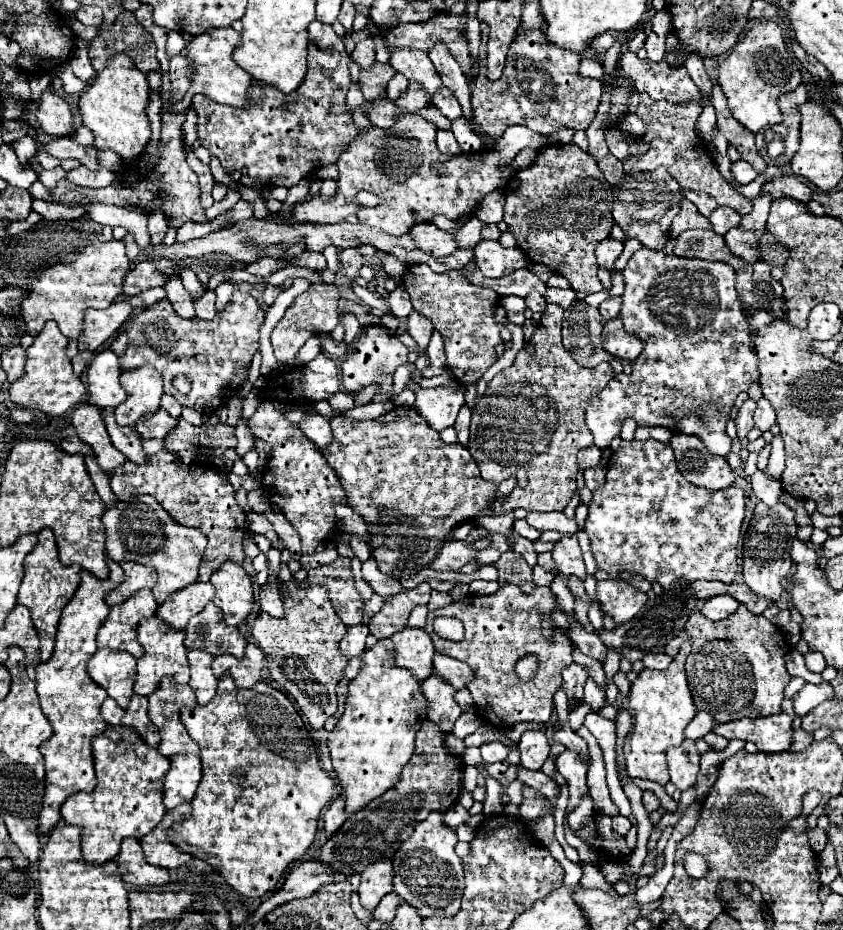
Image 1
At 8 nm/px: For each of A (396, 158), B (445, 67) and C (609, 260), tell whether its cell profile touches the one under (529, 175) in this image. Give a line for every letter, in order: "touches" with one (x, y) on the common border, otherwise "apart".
A: touches (553, 144)
B: apart
C: touches (596, 249)

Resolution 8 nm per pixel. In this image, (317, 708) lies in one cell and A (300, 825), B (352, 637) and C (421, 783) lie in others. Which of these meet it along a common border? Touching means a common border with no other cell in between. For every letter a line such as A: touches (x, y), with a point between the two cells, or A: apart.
A: touches (306, 723)
B: touches (338, 643)
C: apart

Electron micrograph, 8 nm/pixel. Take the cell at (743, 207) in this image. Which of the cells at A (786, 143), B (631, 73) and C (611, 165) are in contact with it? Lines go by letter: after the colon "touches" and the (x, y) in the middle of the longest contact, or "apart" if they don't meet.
A: apart
B: touches (676, 102)
C: touches (623, 168)

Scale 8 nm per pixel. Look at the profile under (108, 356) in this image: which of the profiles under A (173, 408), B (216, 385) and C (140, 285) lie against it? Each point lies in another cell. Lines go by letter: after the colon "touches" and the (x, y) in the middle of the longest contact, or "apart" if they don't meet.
A: apart
B: touches (117, 355)
C: apart

